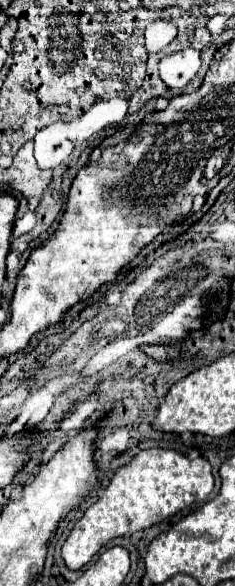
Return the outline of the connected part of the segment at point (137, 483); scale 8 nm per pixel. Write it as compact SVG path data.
M143 449L133 457L131 463L115 471L103 497L97 503L93 503L85 511L85 515L75 523L61 551L63 561L69 569L81 569L99 553L99 549L107 541L143 531L179 513L185 507L205 503L211 491L213 475L207 459L197 457L191 461L175 449Z

